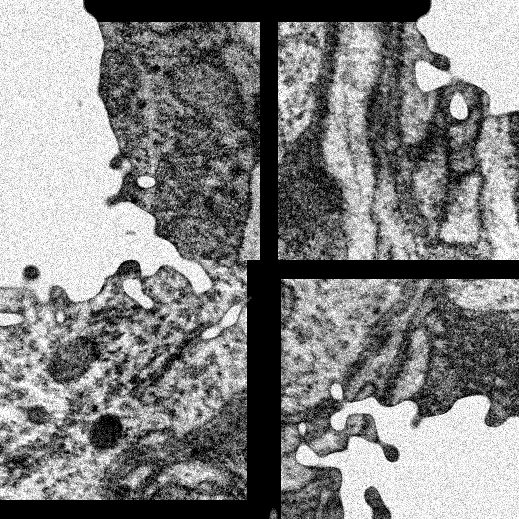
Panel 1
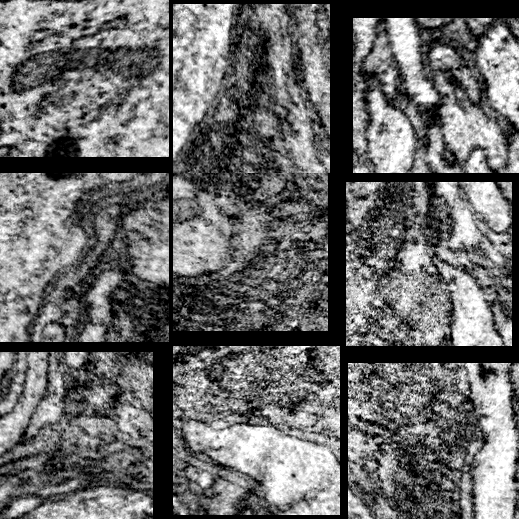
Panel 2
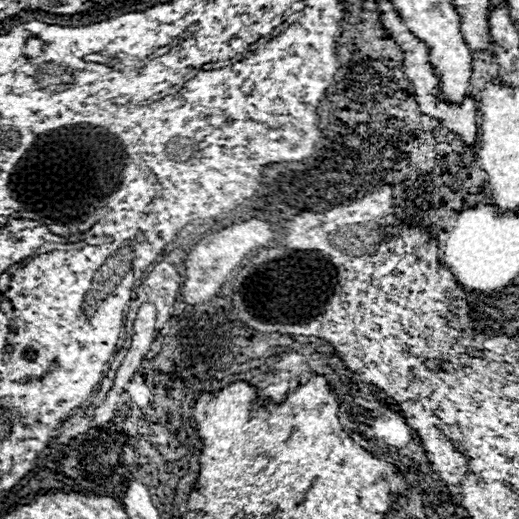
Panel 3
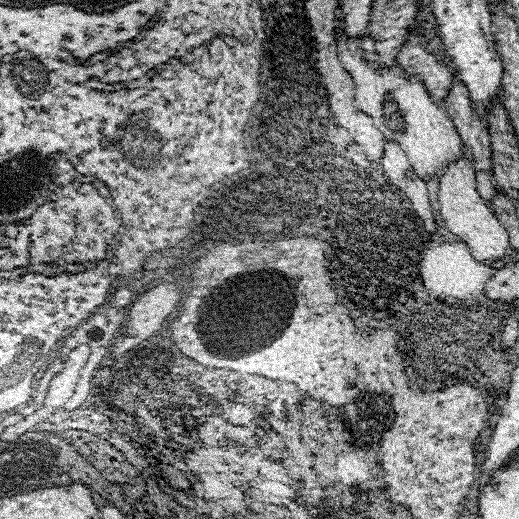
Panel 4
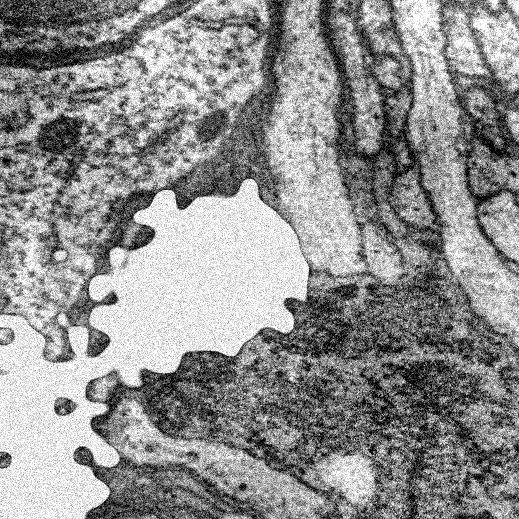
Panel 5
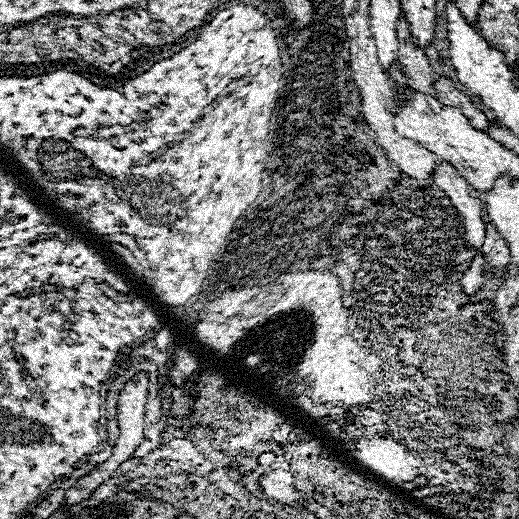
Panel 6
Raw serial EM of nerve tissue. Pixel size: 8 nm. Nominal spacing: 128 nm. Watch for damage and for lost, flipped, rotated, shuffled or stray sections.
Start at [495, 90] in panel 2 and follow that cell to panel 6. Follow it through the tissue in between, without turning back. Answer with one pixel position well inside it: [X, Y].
[480, 68]

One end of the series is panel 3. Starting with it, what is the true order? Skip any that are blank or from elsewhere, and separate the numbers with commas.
3, 4, 6, 2, 1, 5

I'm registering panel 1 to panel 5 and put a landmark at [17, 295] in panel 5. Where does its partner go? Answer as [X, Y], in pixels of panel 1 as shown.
[308, 296]

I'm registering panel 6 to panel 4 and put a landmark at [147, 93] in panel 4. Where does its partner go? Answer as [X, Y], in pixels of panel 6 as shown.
[168, 164]

